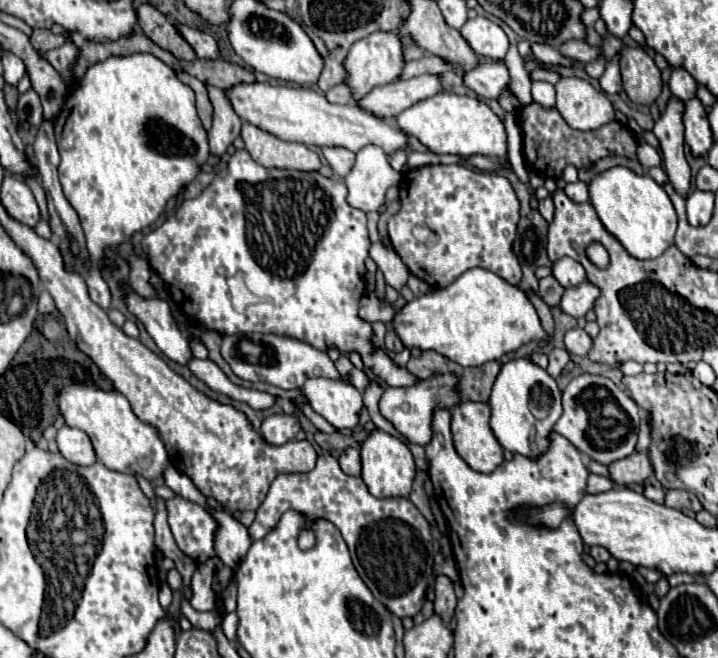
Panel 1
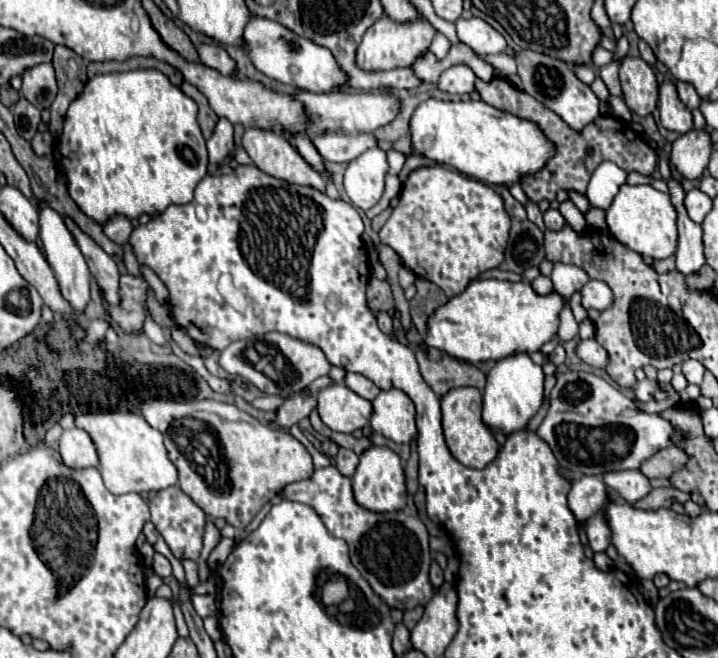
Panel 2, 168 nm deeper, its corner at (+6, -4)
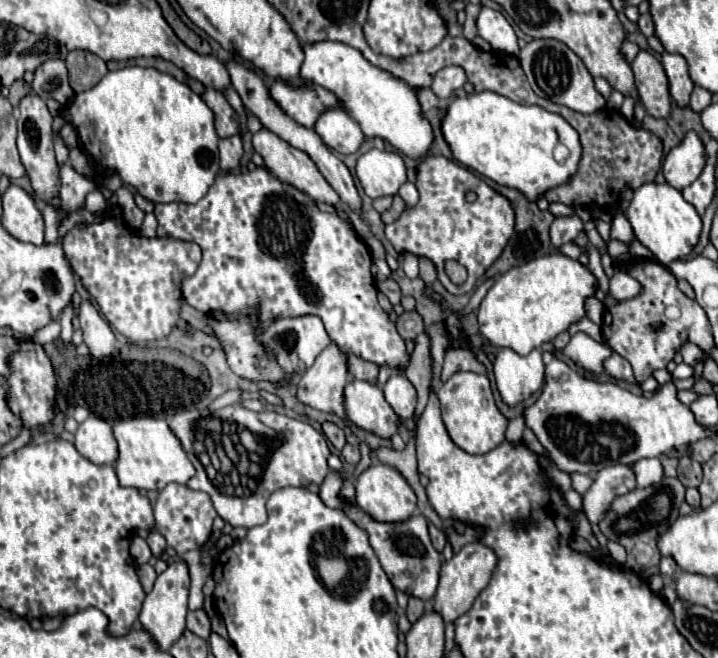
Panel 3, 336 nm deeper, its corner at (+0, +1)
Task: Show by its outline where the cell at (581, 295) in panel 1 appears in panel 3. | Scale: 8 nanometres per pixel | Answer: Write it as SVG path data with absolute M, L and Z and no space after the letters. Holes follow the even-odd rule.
M620 270L610 280L610 294L620 302L636 298L640 294L640 282L636 278L632 278L628 272Z

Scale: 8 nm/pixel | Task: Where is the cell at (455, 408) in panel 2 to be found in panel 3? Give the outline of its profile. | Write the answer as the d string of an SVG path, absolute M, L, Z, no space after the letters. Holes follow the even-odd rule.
M456 372L456 376L452 376L436 390L436 396L440 400L442 420L456 446L470 454L486 454L504 442L508 420L496 406L488 376L476 372Z

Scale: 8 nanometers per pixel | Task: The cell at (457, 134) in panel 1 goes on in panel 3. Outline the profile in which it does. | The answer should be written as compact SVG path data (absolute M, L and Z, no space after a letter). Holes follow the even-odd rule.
M496 92L456 98L446 110L442 134L458 162L502 186L518 188L532 202L544 192L566 184L576 174L582 156L578 132L560 114L548 112L540 106L512 102ZM560 142L570 150L570 158L564 164L558 164L552 156Z

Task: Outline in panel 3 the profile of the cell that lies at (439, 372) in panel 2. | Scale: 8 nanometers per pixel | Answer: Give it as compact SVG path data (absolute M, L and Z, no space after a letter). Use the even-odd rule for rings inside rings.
M448 348L446 356L444 356L444 366L442 366L442 382L446 382L458 370L470 370L470 372L476 372L476 374L486 372L484 364L476 360L472 350L468 350L468 348Z

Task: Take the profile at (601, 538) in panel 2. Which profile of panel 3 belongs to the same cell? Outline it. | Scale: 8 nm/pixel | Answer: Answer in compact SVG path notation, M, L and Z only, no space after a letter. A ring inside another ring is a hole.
M616 464L612 468L604 468L604 472L594 476L592 486L584 494L584 514L592 524L598 524L610 508L610 502L634 488L636 474L632 472L632 464Z

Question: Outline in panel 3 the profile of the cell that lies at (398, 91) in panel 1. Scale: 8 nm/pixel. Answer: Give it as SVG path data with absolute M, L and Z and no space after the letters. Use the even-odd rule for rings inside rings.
M276 80L268 92L270 92L272 100L276 100L276 104L294 122L298 122L304 128L314 128L318 116L326 108L340 106L338 98L332 92L328 92L326 88L316 86L316 84L308 84L304 88L290 88L282 80Z

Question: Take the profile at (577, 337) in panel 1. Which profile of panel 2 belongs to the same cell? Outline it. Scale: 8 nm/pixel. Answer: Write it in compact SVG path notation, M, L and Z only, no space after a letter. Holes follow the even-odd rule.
M584 339L584 341L580 341L580 343L576 345L576 355L578 355L584 363L588 363L588 365L592 365L592 367L604 367L606 361L608 361L606 351L596 343L596 339Z

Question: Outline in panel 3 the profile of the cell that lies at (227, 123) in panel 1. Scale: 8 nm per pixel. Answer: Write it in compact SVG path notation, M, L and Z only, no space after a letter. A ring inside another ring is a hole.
M240 136L220 140L220 168L222 170L238 168L242 154L244 154L244 148L242 148Z

